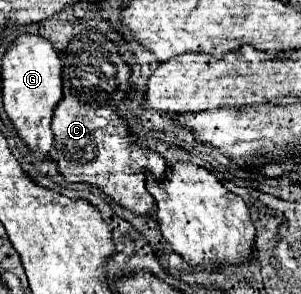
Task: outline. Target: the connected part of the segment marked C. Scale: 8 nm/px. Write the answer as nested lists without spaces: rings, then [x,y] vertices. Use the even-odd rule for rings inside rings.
[[[89,31],[83,37],[73,39],[61,59],[65,63],[65,97],[57,105],[51,123],[59,173],[69,183],[87,183],[101,189],[107,197],[135,215],[149,215],[149,211],[155,209],[155,201],[145,187],[145,165],[163,165],[159,181],[165,179],[167,165],[159,153],[137,147],[131,141],[127,123],[117,115],[117,107],[125,101],[129,87],[129,65],[121,59],[117,45],[107,41],[101,31]],[[139,165],[143,165],[143,171]]]

